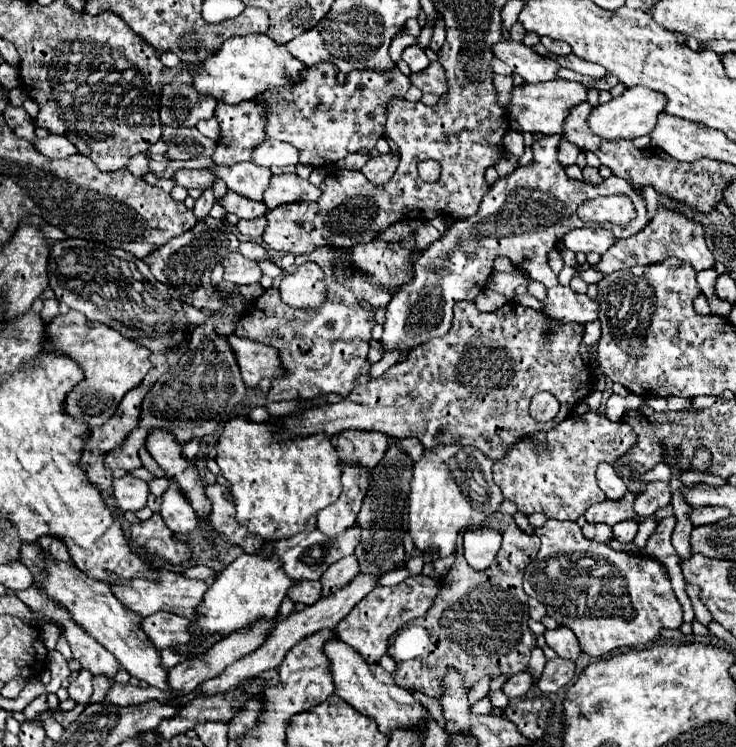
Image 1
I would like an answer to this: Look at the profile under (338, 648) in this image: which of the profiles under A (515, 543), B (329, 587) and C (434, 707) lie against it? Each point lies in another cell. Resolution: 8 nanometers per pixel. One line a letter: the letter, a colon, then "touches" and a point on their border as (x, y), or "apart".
A: touches (398, 684)
B: apart
C: touches (420, 703)

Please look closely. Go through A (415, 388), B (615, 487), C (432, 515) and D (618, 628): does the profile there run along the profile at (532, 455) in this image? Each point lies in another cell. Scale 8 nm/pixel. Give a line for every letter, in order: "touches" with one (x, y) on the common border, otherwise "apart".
A: touches (533, 433)
B: touches (597, 480)
C: touches (494, 482)
D: touches (563, 520)

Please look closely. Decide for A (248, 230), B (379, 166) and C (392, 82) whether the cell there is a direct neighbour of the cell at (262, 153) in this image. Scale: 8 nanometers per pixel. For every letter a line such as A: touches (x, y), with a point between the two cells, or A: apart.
A: apart
B: apart
C: touches (287, 142)

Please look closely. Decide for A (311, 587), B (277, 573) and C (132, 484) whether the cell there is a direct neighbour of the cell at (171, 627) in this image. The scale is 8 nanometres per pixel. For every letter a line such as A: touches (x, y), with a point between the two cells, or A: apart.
A: apart
B: touches (192, 631)
C: apart

